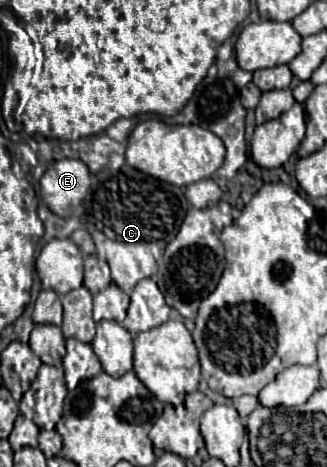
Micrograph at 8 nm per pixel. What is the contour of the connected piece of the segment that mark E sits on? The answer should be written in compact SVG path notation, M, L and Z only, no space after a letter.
M60 159L40 179L42 201L60 217L70 217L86 197L88 189L90 171L80 159Z

